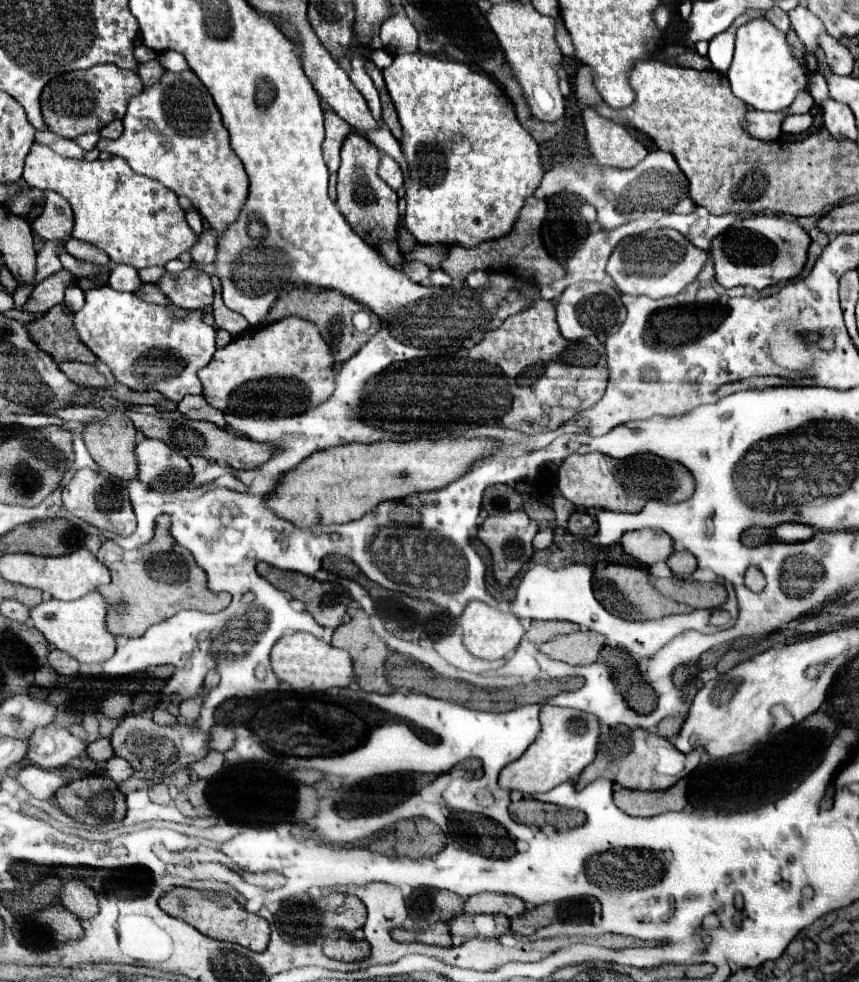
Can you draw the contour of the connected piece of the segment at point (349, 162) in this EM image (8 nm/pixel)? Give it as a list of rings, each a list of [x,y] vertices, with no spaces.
[[[351,132],[341,146],[341,168],[337,180],[337,206],[351,228],[371,246],[379,246],[381,240],[393,240],[397,234],[397,192],[391,190],[377,174],[379,150],[361,134]]]

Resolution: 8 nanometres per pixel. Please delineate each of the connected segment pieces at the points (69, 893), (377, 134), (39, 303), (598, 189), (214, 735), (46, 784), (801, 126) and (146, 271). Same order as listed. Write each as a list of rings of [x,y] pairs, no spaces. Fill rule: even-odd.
[[[81,880],[65,882],[61,890],[61,904],[81,920],[89,920],[99,912],[97,896]]]
[[[377,128],[377,130],[369,132],[367,138],[369,138],[379,150],[383,150],[383,152],[389,154],[391,158],[395,158],[395,160],[399,162],[401,170],[405,172],[405,176],[409,176],[409,172],[407,172],[407,160],[405,160],[405,156],[403,156],[401,144],[393,138],[393,134],[391,134],[387,128]]]
[[[61,270],[45,278],[33,288],[29,300],[23,306],[23,312],[25,314],[45,314],[53,306],[63,304],[63,292],[71,284],[75,284],[75,276],[71,276],[71,272],[67,270]]]
[[[653,150],[645,156],[645,160],[641,160],[635,168],[629,170],[621,170],[621,168],[603,168],[599,164],[581,164],[579,168],[575,164],[557,164],[553,166],[549,172],[545,172],[541,186],[535,190],[535,198],[549,198],[553,194],[559,192],[573,192],[579,196],[585,196],[587,202],[591,202],[597,208],[597,220],[603,228],[615,228],[625,224],[631,218],[639,218],[639,216],[649,216],[649,212],[677,212],[677,214],[689,214],[695,208],[695,202],[689,198],[689,184],[687,178],[683,174],[683,170],[679,168],[679,164],[675,162],[675,158],[669,152],[663,150]]]
[[[213,726],[209,730],[209,748],[217,752],[227,752],[235,742],[235,734],[227,726]]]
[[[25,766],[15,778],[33,798],[49,800],[53,794],[65,786],[65,780],[59,770],[43,770],[39,766]]]
[[[789,114],[783,120],[783,132],[785,134],[801,134],[811,126],[811,114]]]
[[[147,267],[138,271],[143,283],[156,283],[158,279],[166,273],[163,267]]]

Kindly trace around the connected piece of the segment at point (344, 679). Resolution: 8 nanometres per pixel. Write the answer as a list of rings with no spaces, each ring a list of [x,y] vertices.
[[[295,632],[283,636],[271,650],[271,668],[275,676],[289,684],[295,692],[325,692],[333,686],[345,688],[355,680],[353,662],[345,650],[333,648],[331,644],[315,638],[307,632]]]

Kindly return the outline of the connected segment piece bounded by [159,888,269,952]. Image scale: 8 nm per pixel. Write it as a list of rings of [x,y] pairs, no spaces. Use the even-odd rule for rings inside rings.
[[[173,888],[169,894],[165,894],[159,900],[159,906],[163,912],[167,912],[173,918],[179,918],[191,926],[195,926],[201,934],[213,938],[213,940],[223,940],[223,942],[233,942],[241,944],[249,950],[263,952],[269,944],[269,924],[265,918],[257,914],[245,912],[233,898],[229,896],[217,896],[209,898],[207,894],[191,888]],[[213,902],[213,904],[211,904]]]

